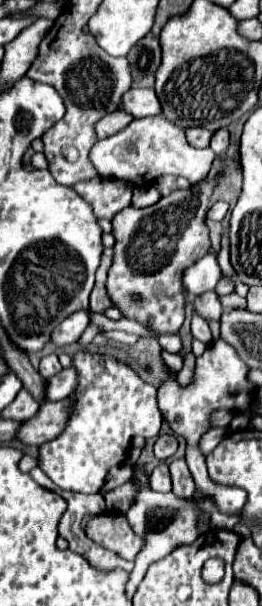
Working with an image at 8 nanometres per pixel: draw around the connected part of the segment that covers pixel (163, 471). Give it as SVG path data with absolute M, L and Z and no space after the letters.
M163 463L163 465L157 465L153 469L153 473L149 475L149 481L151 481L151 489L153 491L159 491L159 493L169 493L171 491L171 475L169 475L169 467Z

